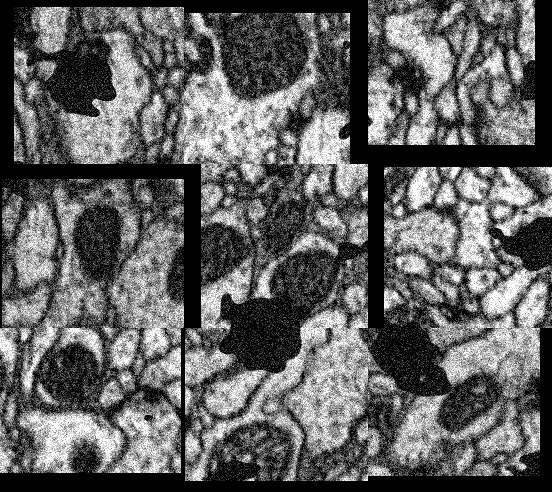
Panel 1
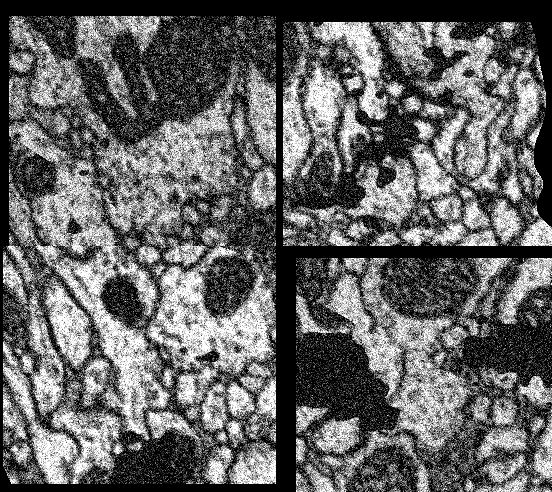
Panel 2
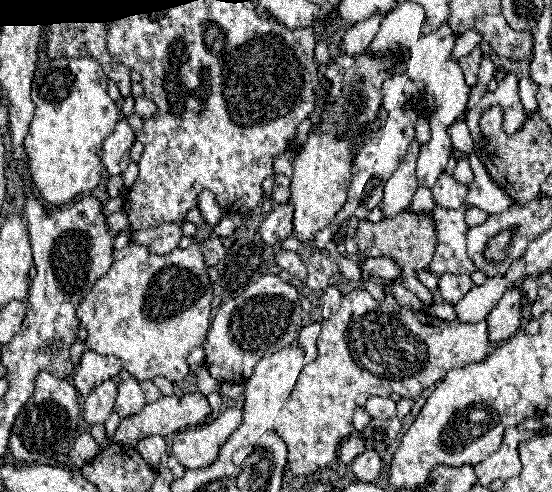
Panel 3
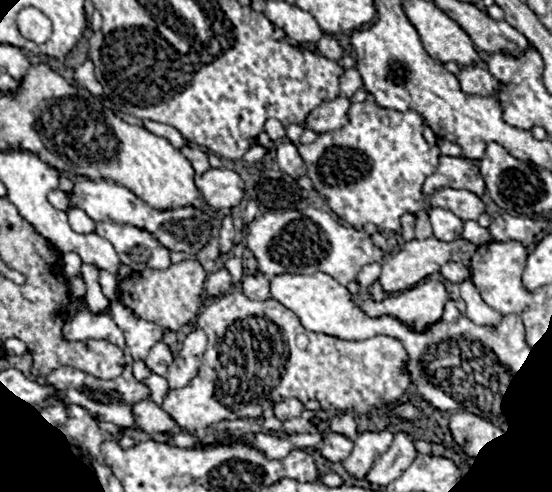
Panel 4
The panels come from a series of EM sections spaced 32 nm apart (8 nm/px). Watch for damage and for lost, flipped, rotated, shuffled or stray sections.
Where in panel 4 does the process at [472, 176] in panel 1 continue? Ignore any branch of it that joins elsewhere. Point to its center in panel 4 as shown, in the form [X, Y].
[108, 282]

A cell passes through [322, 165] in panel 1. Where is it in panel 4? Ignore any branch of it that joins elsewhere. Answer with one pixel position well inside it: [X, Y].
[222, 191]

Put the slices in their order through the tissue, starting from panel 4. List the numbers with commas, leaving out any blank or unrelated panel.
4, 2, 3, 1

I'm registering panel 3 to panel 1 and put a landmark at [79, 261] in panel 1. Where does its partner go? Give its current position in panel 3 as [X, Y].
[51, 282]

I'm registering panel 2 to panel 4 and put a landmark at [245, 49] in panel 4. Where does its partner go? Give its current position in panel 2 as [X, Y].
[131, 157]

